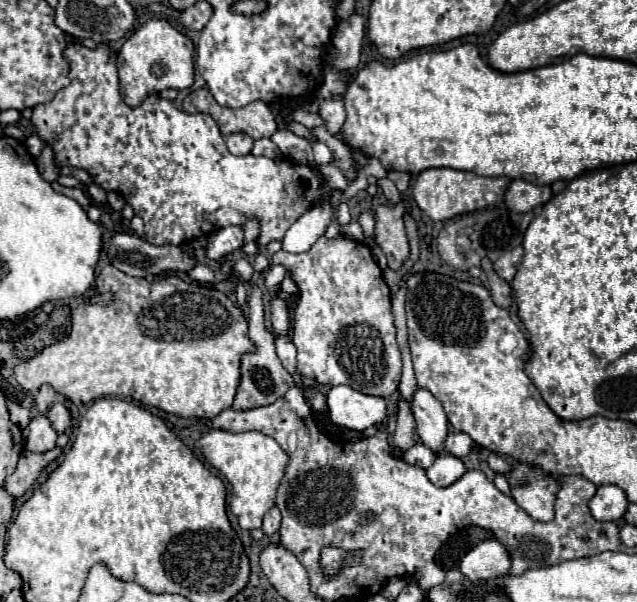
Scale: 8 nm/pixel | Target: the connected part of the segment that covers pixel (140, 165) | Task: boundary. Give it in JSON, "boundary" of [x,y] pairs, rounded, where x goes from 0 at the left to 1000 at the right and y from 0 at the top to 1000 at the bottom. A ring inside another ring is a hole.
{"boundary":[[[107,70],[100,96],[110,106],[110,143],[97,146],[75,173],[50,179],[50,209],[57,223],[85,249],[85,269],[91,279],[129,279],[163,319],[185,319],[198,339],[210,346],[210,355],[226,365],[229,399],[242,409],[308,399],[317,389],[330,389],[336,379],[383,375],[392,362],[405,365],[408,389],[402,405],[414,415],[424,402],[443,399],[452,375],[458,375],[487,342],[505,329],[505,296],[496,279],[480,272],[452,269],[452,262],[427,266],[418,259],[367,259],[358,252],[352,229],[327,189],[295,189],[279,183],[267,166],[248,156],[232,159],[220,176],[198,176],[185,146],[182,90],[170,73],[154,73],[148,83]]]}

